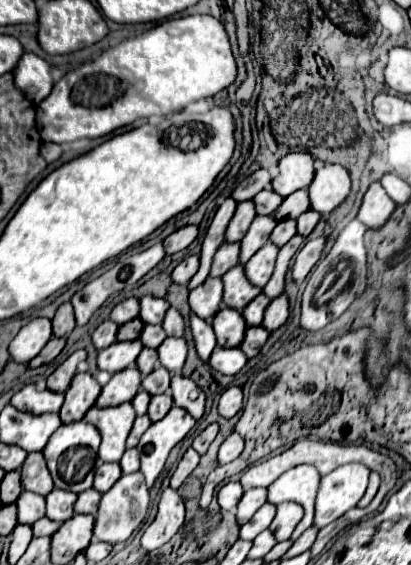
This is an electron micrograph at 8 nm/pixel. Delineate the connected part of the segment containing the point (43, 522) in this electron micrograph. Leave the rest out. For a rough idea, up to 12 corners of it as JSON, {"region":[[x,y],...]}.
{"region":[[49,518],[33,524],[35,536],[53,536],[61,524]]}

